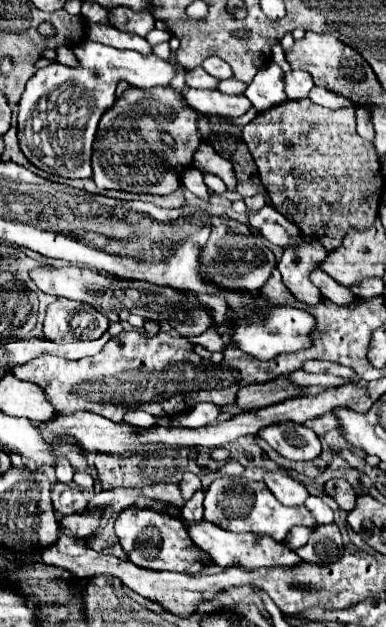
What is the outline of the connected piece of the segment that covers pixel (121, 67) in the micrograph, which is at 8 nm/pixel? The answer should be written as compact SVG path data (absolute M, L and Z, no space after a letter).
M90 40L78 44L74 54L78 58L76 68L52 62L28 80L18 102L18 140L24 156L36 168L64 178L90 178L90 156L98 122L112 106L118 82L124 80L136 88L164 86L164 80L171 80L176 70L156 54L142 56L138 52L116 50Z

